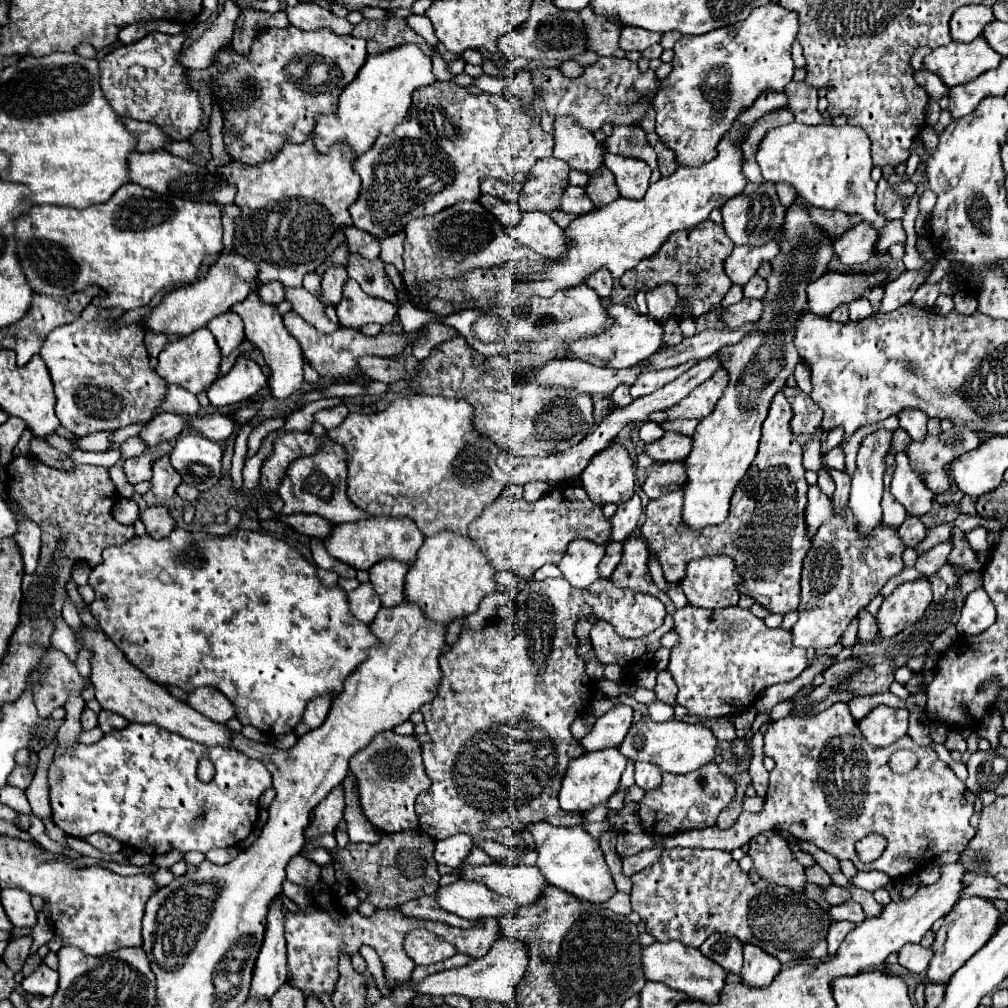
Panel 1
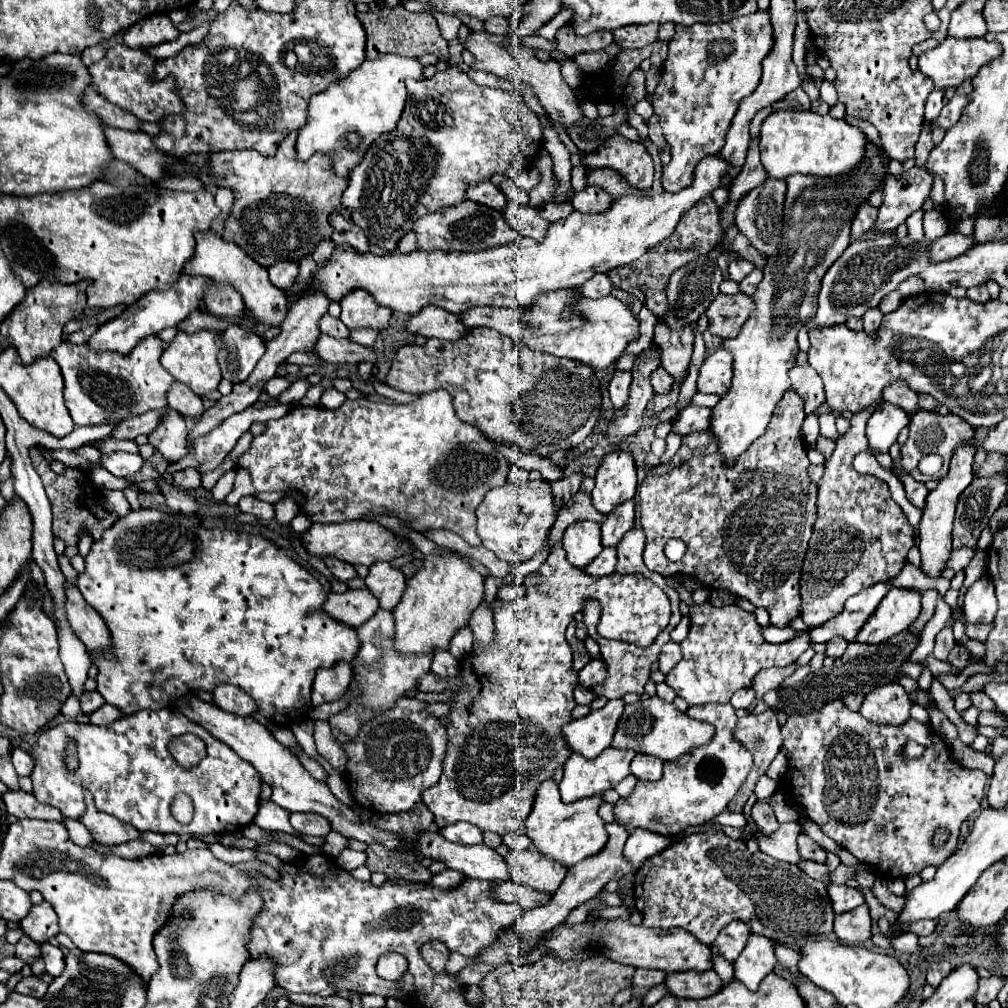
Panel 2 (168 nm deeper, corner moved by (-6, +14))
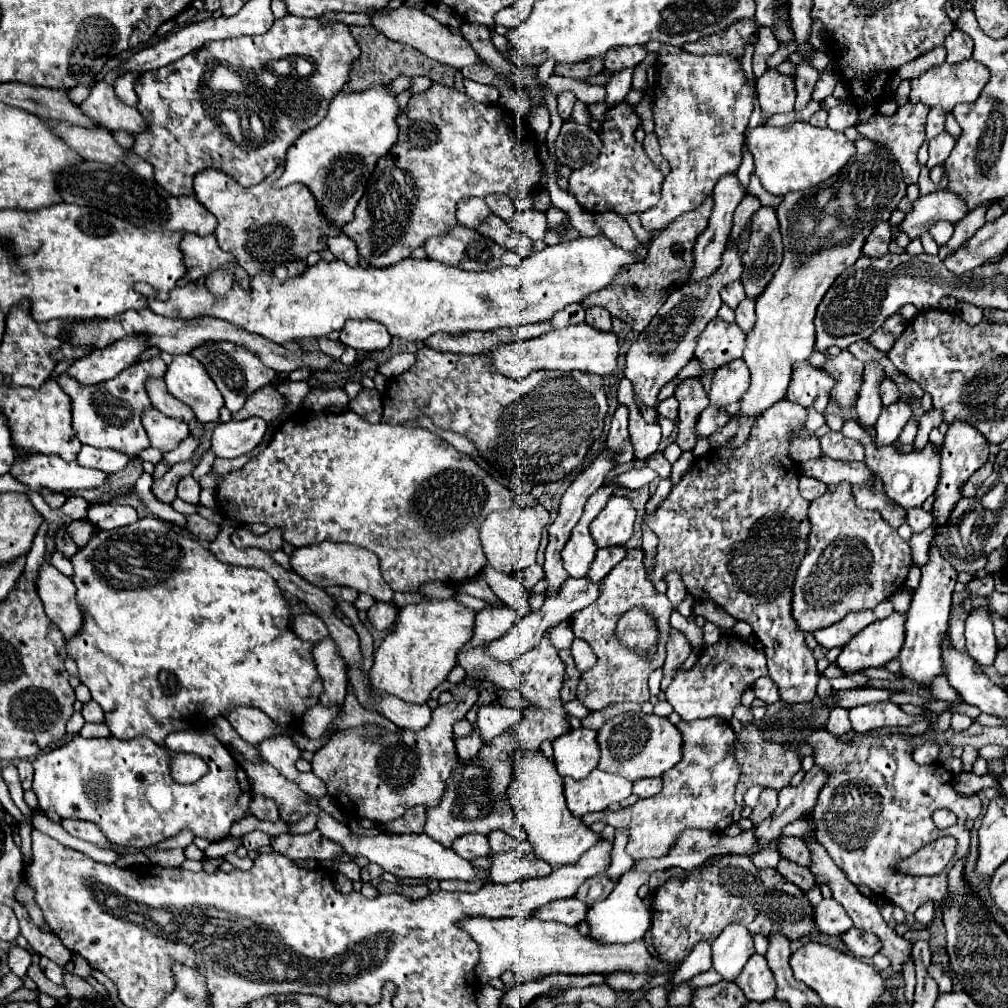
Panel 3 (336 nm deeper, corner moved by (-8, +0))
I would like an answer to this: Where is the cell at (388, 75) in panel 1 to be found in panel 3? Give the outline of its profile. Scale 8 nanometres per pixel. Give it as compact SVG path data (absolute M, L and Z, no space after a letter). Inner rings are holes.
M378 84L360 92L340 92L330 102L326 118L292 144L286 156L284 174L274 182L276 188L284 188L292 182L306 184L322 204L322 212L326 212L332 222L344 226L354 216L354 208L364 194L376 160L398 140L398 112L400 104L388 84Z

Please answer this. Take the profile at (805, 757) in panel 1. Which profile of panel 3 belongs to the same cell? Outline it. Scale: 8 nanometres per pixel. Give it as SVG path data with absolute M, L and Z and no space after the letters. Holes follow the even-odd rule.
M826 728L814 730L808 734L806 744L812 746L814 754L812 758L820 758L816 762L826 762L822 768L828 774L828 780L824 788L820 790L818 802L812 810L812 820L816 826L816 840L822 844L828 852L830 858L846 872L850 882L854 884L864 884L868 886L874 894L890 900L892 904L898 904L904 908L904 912L916 912L916 908L932 896L932 900L942 900L948 888L948 872L952 866L968 852L970 846L970 836L968 830L964 828L966 820L976 820L982 812L982 804L978 796L960 796L954 786L952 786L952 774L946 770L942 764L916 764L912 760L914 744L910 734L890 734L890 746L880 738L880 736L870 736L870 734L856 734L852 740L844 740L844 736L836 736L828 732ZM938 808L948 808L958 816L958 822L952 828L940 830L932 822L932 814ZM940 836L954 836L958 840L958 850L950 866L940 872L938 876L908 876L896 870L900 862L910 858L914 852L924 848L928 842L940 838Z

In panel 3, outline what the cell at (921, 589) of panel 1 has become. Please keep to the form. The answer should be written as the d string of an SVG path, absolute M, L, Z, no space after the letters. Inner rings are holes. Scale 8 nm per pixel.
M892 612L888 618L866 626L858 632L838 656L836 664L844 672L860 672L864 668L886 666L894 660L906 640L906 616Z

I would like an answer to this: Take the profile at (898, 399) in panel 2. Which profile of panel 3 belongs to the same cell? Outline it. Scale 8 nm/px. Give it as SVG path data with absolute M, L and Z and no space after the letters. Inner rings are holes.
M886 378L884 384L880 386L880 396L884 400L884 406L890 406L896 400L900 400L900 390L898 390L898 386L890 378Z

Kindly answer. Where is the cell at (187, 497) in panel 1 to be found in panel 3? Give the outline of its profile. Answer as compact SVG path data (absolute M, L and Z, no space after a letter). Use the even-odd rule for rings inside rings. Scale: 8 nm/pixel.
M192 476L180 480L178 498L182 498L184 502L190 502L190 504L198 504L198 496L200 496L200 484Z

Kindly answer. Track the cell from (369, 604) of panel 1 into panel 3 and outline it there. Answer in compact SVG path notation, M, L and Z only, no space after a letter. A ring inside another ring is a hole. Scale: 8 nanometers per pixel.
M300 614L300 616L296 616L292 620L292 630L302 640L308 640L308 642L320 642L320 640L330 638L326 622L320 620L320 616L314 616L314 614Z

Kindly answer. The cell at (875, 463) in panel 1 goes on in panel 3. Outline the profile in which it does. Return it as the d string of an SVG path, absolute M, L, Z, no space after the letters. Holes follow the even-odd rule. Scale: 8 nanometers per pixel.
M904 398L898 400L892 406L884 406L884 412L880 414L880 420L874 426L874 430L876 430L874 444L878 448L892 446L898 440L898 436L900 436L902 428L906 426L906 422L910 420L910 414L912 414L910 404L904 402Z

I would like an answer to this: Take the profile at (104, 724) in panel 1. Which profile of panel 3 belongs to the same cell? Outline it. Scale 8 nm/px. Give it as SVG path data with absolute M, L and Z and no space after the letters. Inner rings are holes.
M84 724L80 734L84 738L106 738L110 734L110 730L106 724Z

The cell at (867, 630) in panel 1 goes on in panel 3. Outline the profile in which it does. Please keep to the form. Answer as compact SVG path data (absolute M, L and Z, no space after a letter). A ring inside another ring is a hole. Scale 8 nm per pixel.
M884 600L880 602L874 610L864 610L864 612L850 612L840 624L832 624L832 628L824 628L824 632L812 632L816 642L824 646L826 650L830 648L844 648L860 630L864 630L868 624L888 618L894 612L892 602Z

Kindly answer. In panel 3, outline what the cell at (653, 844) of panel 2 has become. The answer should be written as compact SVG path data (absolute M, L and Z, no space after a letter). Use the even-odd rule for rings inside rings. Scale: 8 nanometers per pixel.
M632 868L632 870L624 872L620 876L616 888L610 892L610 896L606 900L602 900L600 904L594 904L588 908L586 922L590 924L590 936L596 940L622 942L622 944L644 938L644 934L650 926L650 910L644 904L644 900L636 896L636 892L642 884L648 884L648 880L650 880L650 872L646 872L646 870Z

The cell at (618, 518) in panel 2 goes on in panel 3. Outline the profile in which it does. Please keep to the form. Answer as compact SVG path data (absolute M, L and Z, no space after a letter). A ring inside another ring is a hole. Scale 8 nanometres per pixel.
M610 546L610 548L600 548L596 552L596 558L592 562L592 568L588 572L588 578L590 580L596 580L600 582L626 554L626 548L624 546Z

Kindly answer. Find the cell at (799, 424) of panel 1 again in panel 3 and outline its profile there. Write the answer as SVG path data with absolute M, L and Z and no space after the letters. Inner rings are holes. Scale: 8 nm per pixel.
M800 362L792 374L792 384L788 386L786 398L804 408L814 408L816 412L824 414L828 406L828 388L832 388L832 378L828 378L822 368Z

